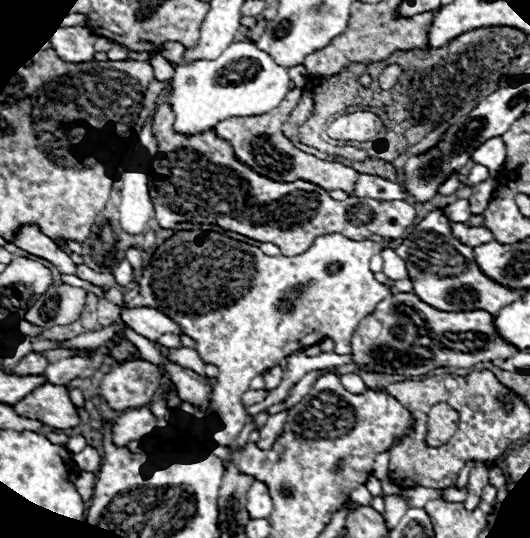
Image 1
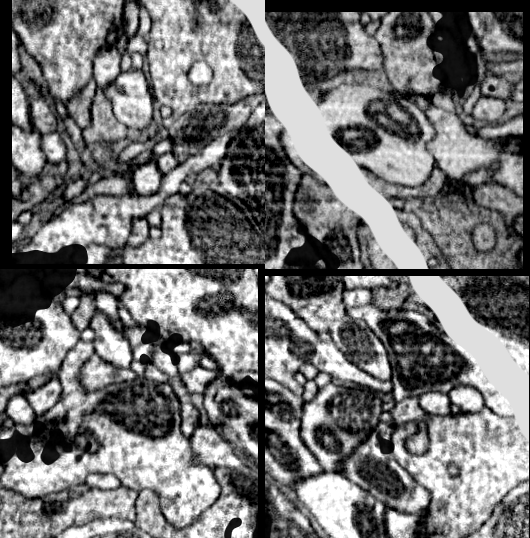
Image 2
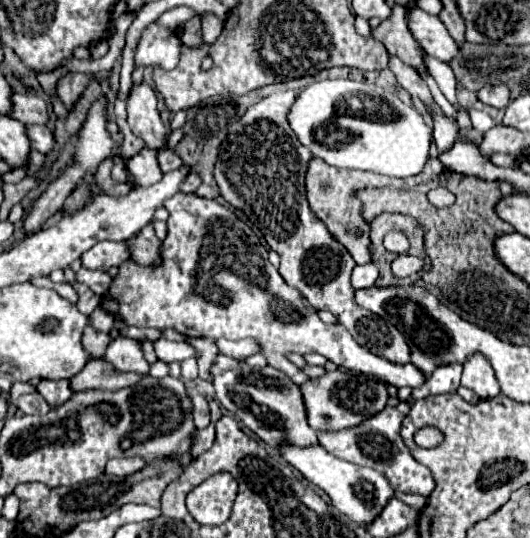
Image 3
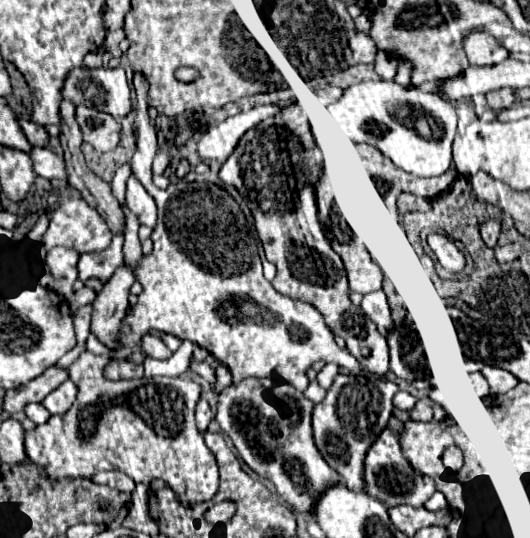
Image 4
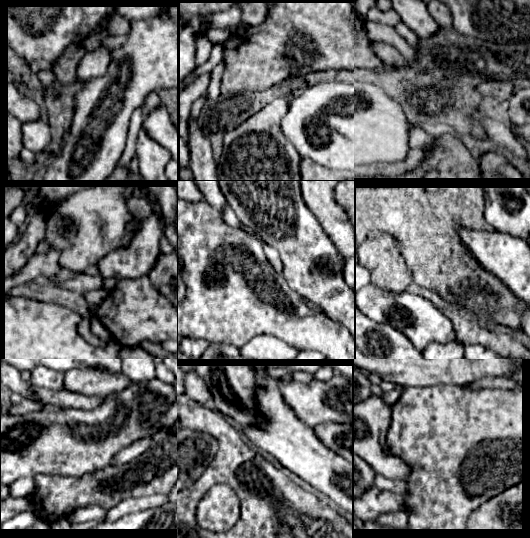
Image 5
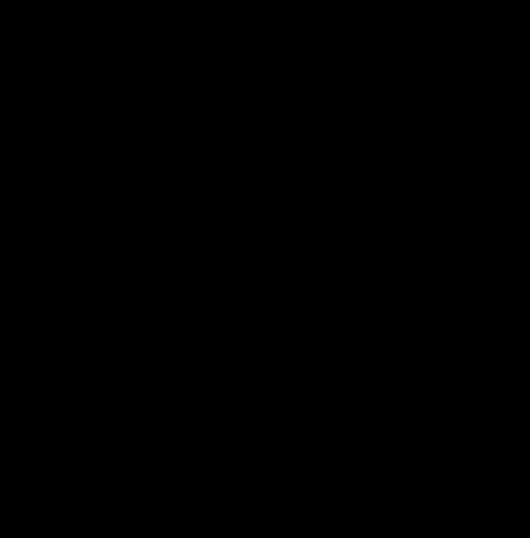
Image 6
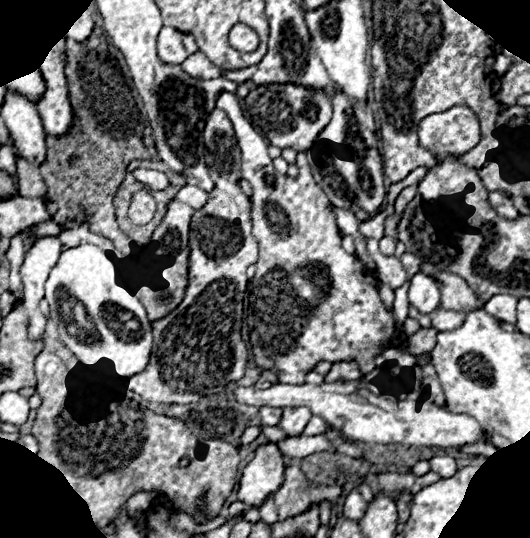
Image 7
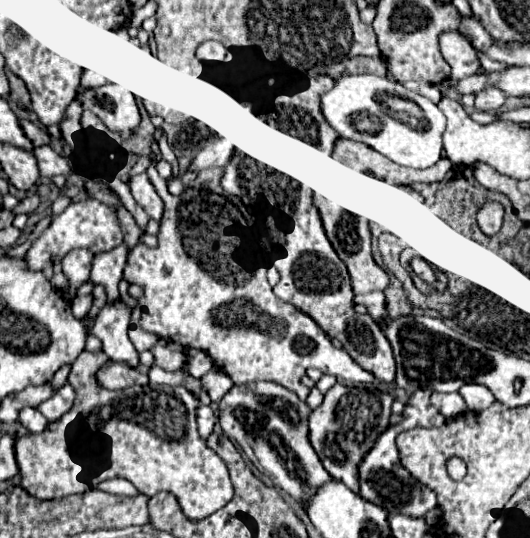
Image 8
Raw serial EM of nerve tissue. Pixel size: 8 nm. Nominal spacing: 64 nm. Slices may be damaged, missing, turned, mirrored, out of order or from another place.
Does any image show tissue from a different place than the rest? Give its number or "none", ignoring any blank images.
none

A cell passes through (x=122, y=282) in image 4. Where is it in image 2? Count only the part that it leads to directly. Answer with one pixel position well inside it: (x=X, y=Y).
(x=111, y=346)

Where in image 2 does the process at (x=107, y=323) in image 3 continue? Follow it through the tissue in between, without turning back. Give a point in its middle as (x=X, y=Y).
(x=85, y=312)

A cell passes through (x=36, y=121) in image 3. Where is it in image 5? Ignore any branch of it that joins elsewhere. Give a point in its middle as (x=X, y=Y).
(x=13, y=102)

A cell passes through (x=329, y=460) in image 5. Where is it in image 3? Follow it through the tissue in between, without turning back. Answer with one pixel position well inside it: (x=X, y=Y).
(x=358, y=492)

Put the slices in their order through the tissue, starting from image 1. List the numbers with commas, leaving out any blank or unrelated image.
1, 4, 8, 2, 7, 3, 5

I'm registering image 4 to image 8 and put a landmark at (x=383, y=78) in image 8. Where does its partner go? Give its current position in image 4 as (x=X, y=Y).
(x=386, y=83)

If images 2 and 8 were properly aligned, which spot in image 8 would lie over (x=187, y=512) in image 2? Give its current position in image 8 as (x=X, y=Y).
(x=202, y=514)

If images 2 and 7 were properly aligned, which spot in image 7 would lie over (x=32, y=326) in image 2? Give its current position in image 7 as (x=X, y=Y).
(x=468, y=368)

